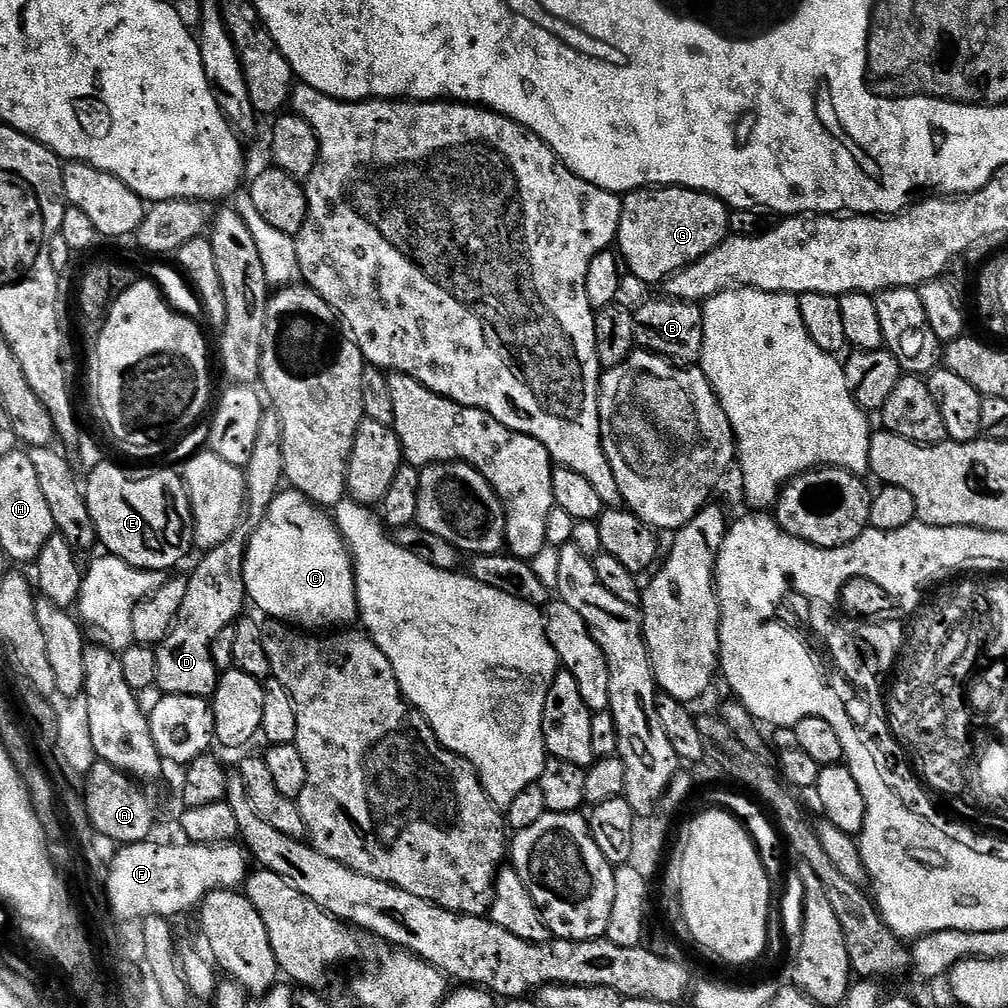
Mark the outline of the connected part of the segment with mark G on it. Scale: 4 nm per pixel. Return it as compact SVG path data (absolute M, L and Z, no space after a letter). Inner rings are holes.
M653 186L623 197L615 243L627 271L629 268L638 279L659 285L675 272L710 254L729 232L730 209L723 200L692 188Z

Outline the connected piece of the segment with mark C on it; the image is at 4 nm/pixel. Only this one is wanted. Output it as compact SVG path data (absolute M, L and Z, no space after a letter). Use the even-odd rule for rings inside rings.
M281 490L276 493L274 502L270 502L270 506L264 509L264 517L255 525L256 529L251 529L248 537L248 547L244 549L244 590L247 599L251 603L253 600L268 615L268 618L271 618L273 621L283 622L300 630L340 630L345 626L351 625L348 623L351 620L355 621L360 611L360 604L356 600L356 569L352 563L351 551L341 535L335 519L329 513L327 516L324 512L327 511L321 505L308 500L301 492Z

